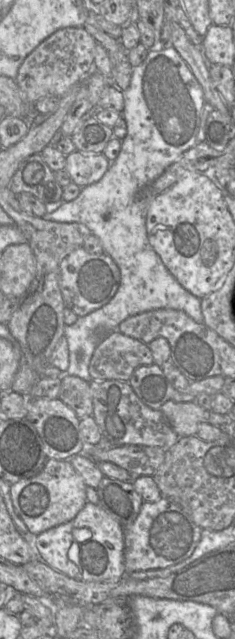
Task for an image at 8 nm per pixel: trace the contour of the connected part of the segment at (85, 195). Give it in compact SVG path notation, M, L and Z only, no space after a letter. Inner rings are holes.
M173 48L149 50L145 60L133 68L131 82L124 95L122 117L127 125L127 134L121 140L119 155L111 164L103 177L91 184L81 187L79 195L65 202L53 212L42 216L47 221L78 222L86 225L93 235L102 243L104 253L108 254L120 270L120 283L111 300L102 307L93 310L64 327L69 350L69 366L66 374L75 375L87 382L93 379L89 373L89 363L93 352L100 342L95 335L98 328L108 332L117 330L118 325L126 318L153 309L169 308L184 311L197 323L204 324L201 310L201 299L186 290L169 272L160 256L149 243L146 231L146 213L151 200L141 200L139 191L157 179L185 151L200 141L200 126L205 99L203 91L188 65Z

